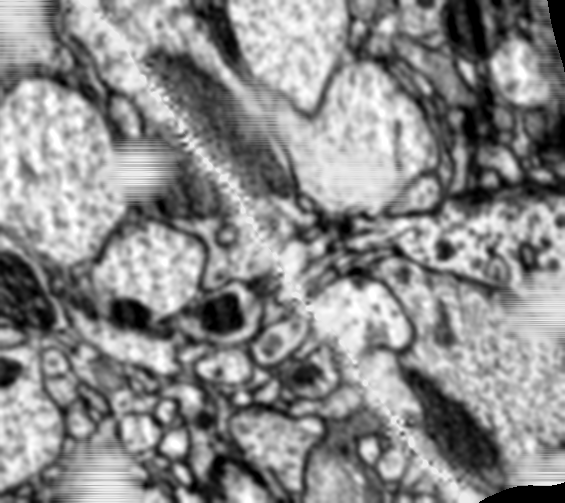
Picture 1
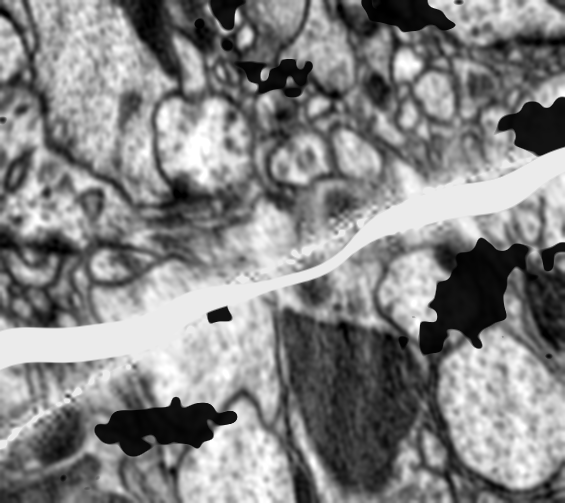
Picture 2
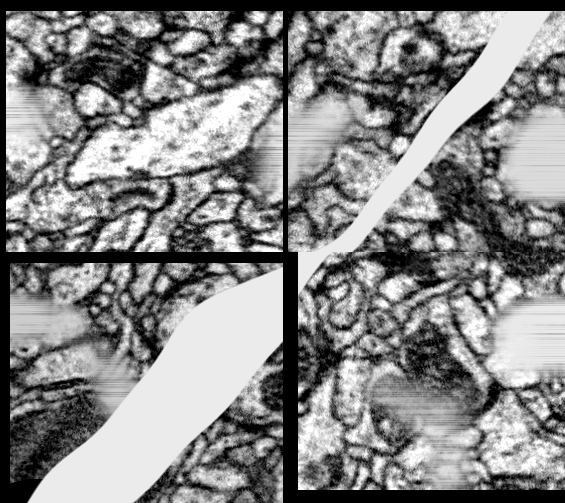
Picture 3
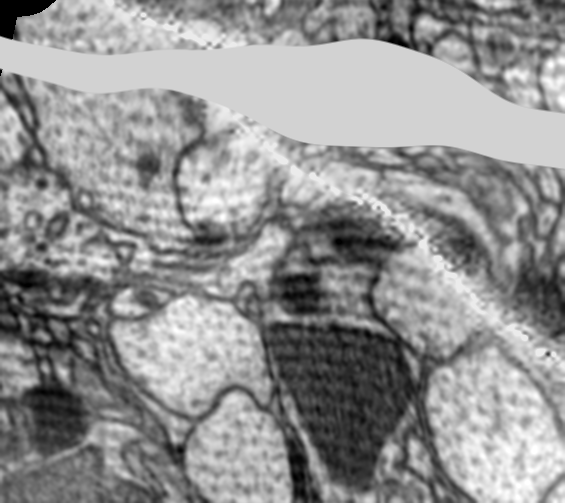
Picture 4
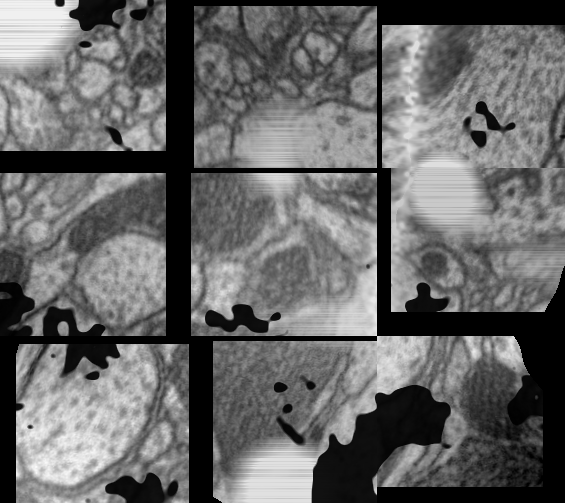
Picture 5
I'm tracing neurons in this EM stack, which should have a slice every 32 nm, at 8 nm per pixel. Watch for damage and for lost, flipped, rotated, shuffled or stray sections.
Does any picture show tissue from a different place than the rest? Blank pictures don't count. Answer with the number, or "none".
3

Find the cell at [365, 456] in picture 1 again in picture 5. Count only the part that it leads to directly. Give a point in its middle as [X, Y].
[301, 64]

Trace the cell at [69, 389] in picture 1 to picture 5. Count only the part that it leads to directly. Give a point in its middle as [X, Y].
[12, 178]

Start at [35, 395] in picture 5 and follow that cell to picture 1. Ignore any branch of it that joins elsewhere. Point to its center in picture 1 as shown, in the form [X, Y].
[45, 165]

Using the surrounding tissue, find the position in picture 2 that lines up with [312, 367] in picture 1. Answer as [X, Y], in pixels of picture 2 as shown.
[272, 121]

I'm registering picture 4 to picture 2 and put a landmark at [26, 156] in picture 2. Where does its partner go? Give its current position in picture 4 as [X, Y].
[60, 218]

